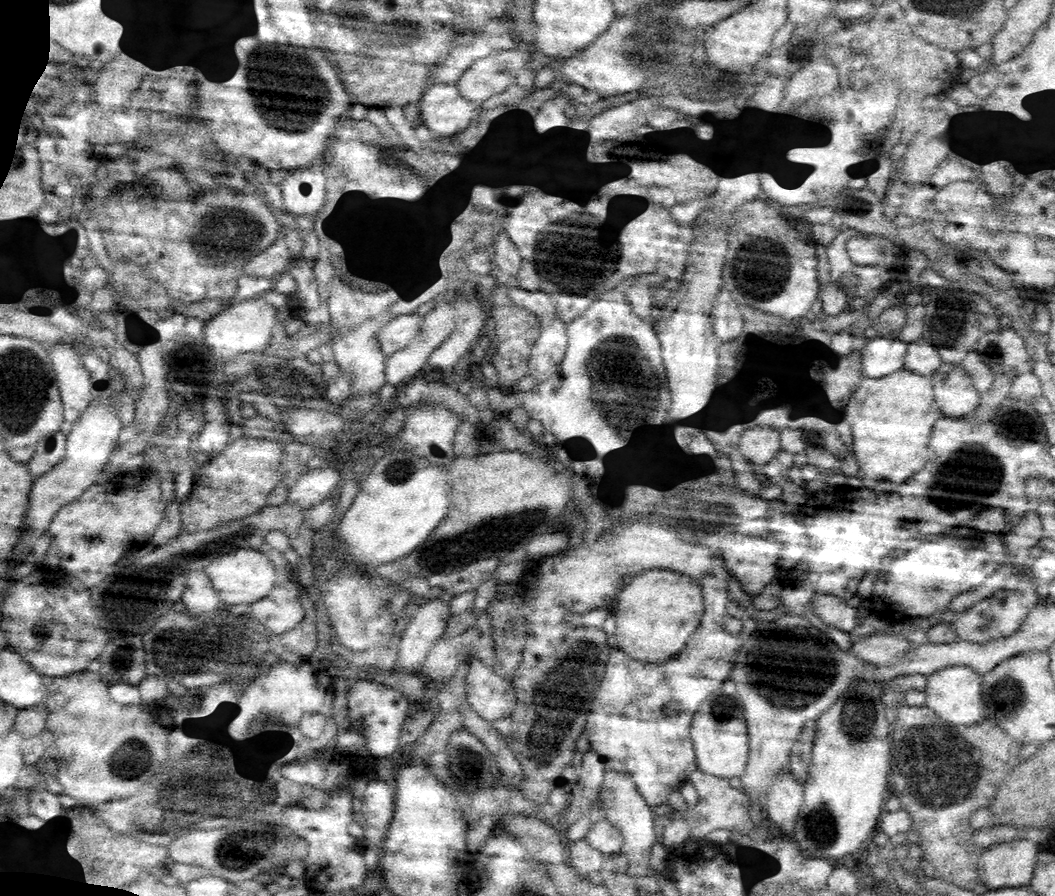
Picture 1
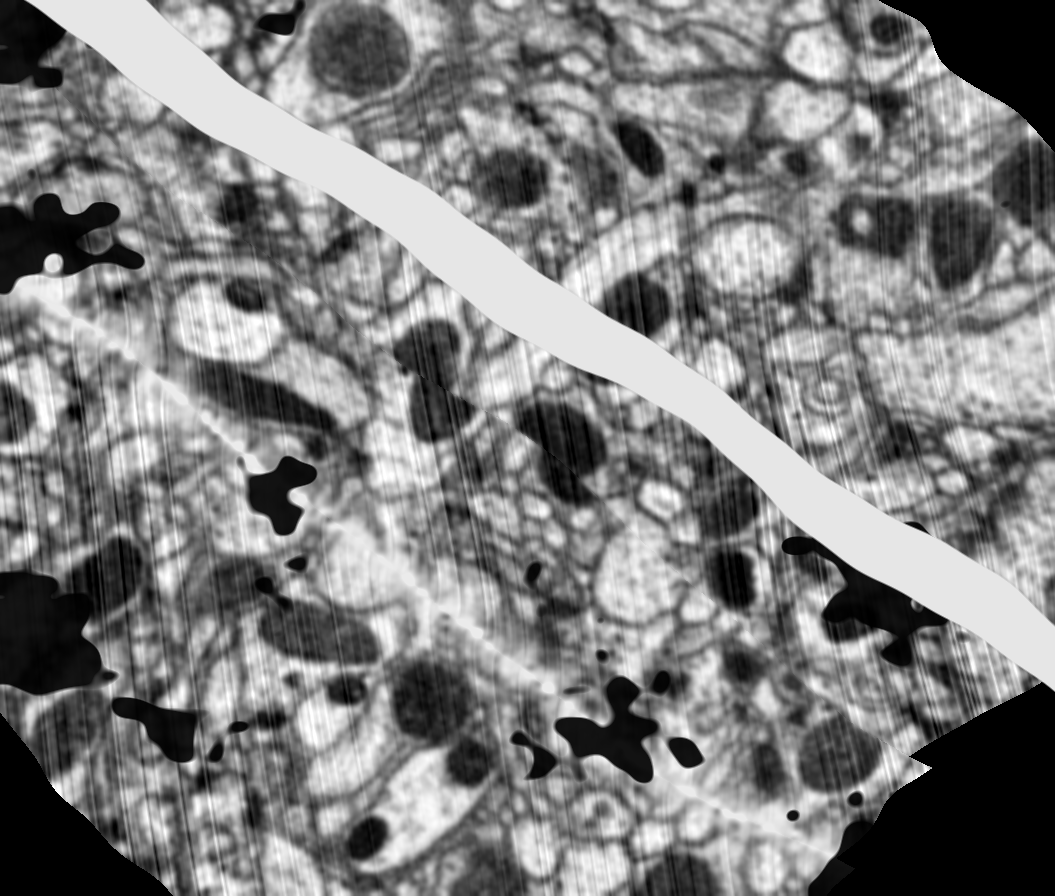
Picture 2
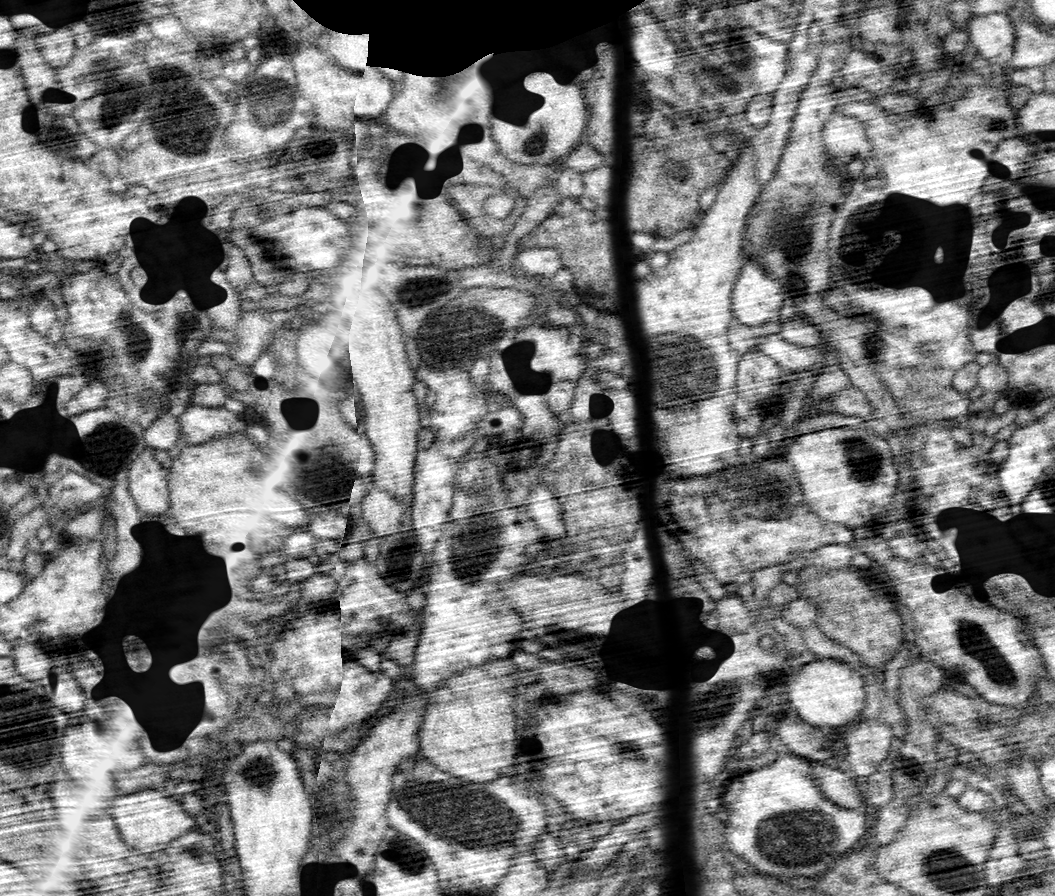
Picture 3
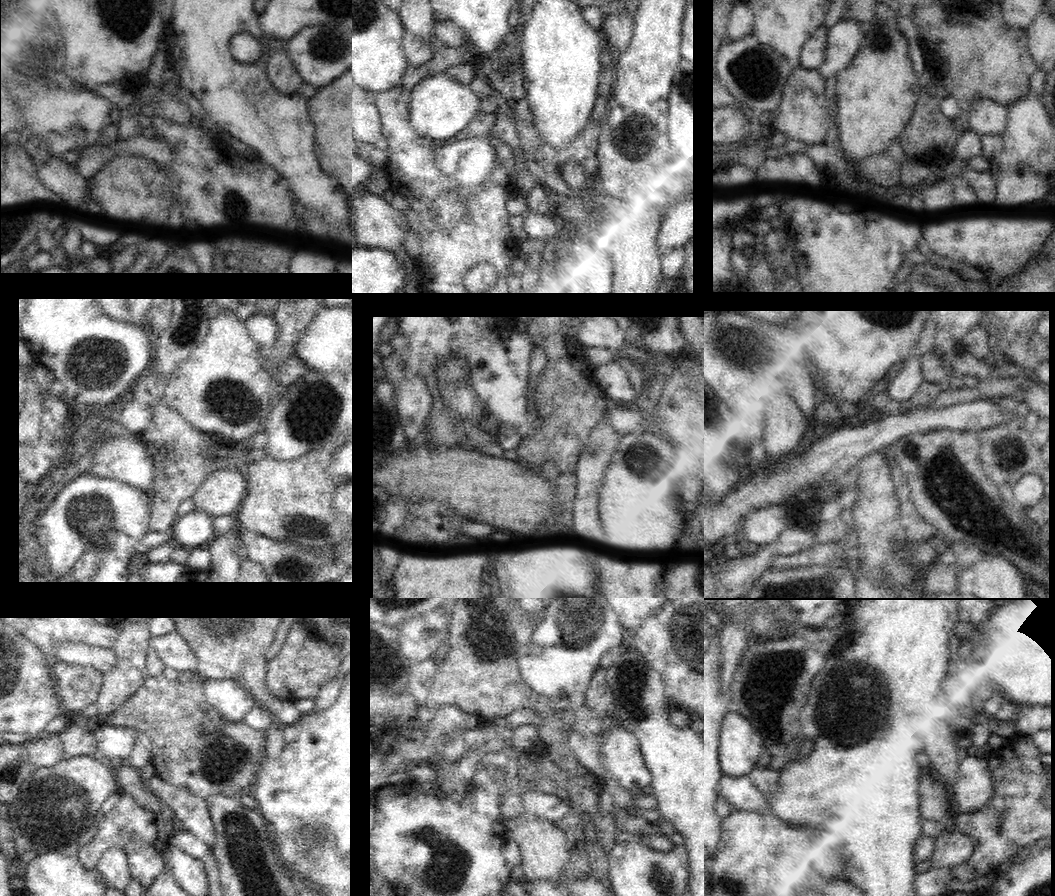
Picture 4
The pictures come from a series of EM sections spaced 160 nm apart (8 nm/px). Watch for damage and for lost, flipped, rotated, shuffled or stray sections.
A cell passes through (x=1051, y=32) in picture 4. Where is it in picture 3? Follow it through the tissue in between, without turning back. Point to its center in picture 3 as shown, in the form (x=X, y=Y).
(x=383, y=513)

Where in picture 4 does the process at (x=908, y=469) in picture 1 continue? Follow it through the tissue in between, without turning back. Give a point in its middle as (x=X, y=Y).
(x=875, y=97)

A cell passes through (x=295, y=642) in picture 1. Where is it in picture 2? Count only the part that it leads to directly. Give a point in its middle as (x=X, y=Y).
(x=85, y=362)

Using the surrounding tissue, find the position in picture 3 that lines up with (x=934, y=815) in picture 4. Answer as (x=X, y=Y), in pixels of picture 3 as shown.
(x=982, y=340)

